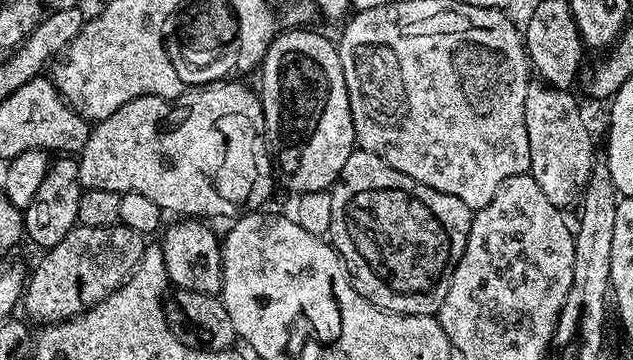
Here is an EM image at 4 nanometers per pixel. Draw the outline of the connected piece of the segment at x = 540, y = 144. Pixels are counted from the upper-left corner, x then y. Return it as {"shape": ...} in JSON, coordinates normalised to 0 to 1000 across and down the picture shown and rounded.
{"shape":[[[855,222],[831,231],[828,356],[834,356],[836,486],[853,511],[853,533],[883,578],[915,558],[932,494],[942,419],[938,383],[926,353],[926,328],[900,250],[878,250]]]}

